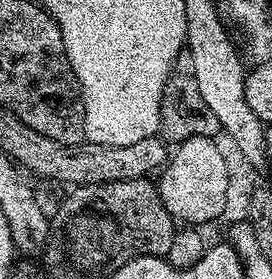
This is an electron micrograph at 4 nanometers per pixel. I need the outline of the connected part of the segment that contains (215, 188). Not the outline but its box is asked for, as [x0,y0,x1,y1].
[156,137,230,227]

